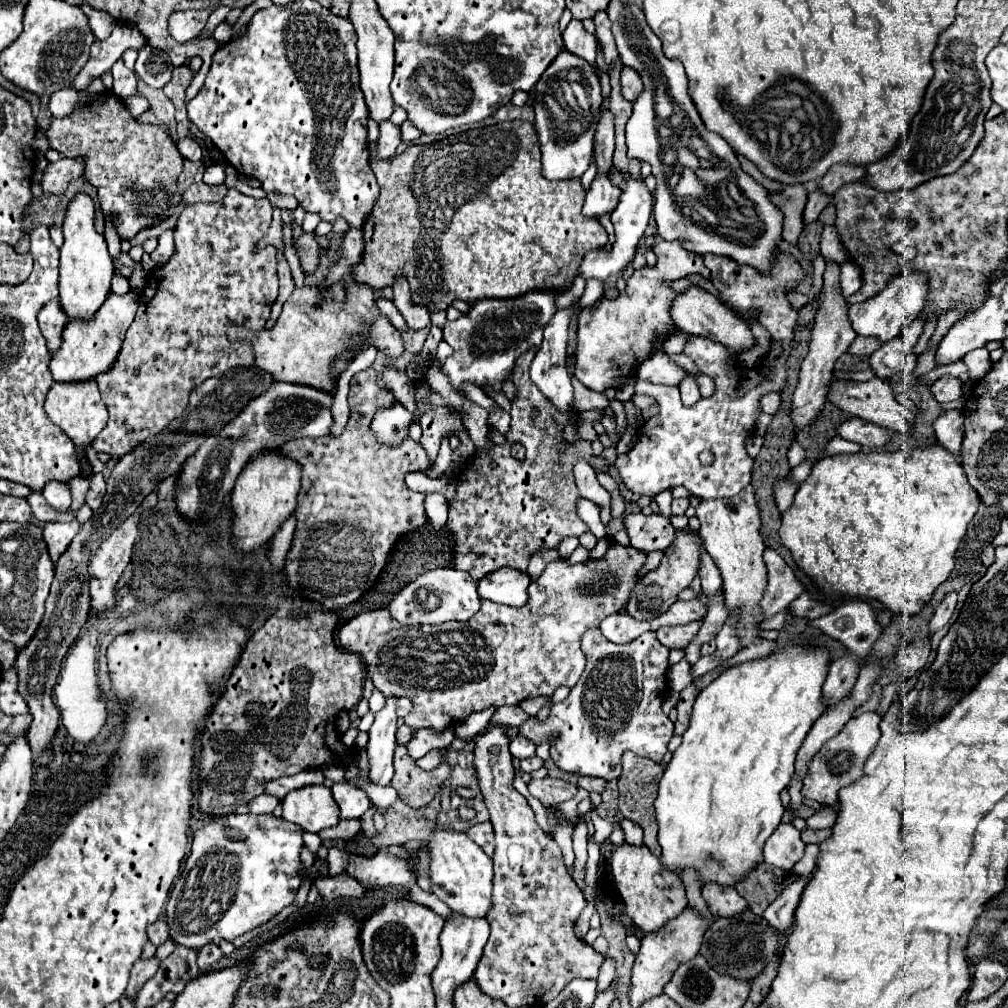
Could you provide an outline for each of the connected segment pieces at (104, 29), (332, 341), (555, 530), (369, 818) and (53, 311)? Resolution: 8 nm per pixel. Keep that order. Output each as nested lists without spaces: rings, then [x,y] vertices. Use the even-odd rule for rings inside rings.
[[[83,4],[81,10],[83,10],[85,16],[89,18],[89,26],[95,30],[95,38],[97,38],[97,40],[103,40],[103,38],[109,38],[109,36],[111,36],[113,26],[115,26],[115,20],[113,20],[107,12],[93,10],[93,8],[87,6],[87,4]]]
[[[351,228],[347,230],[347,236],[343,238],[343,246],[341,246],[341,260],[329,268],[329,274],[327,274],[327,284],[333,286],[337,280],[345,280],[347,284],[347,300],[337,304],[337,302],[327,302],[319,308],[311,308],[311,302],[317,300],[317,296],[321,296],[321,292],[325,290],[317,290],[317,288],[299,288],[299,290],[293,290],[293,294],[289,296],[289,300],[285,302],[283,306],[283,312],[277,320],[277,324],[271,328],[271,330],[261,330],[253,336],[253,332],[245,330],[243,326],[229,326],[229,336],[233,340],[251,340],[253,342],[253,348],[255,348],[255,364],[269,372],[277,382],[291,382],[291,384],[305,384],[305,386],[311,386],[311,388],[337,388],[337,384],[333,384],[333,376],[329,378],[329,364],[333,364],[333,356],[341,356],[341,352],[349,352],[349,348],[357,346],[357,348],[363,348],[363,346],[375,346],[379,352],[385,352],[385,356],[401,356],[403,354],[403,340],[401,340],[401,334],[397,328],[391,326],[391,322],[387,320],[385,314],[381,314],[381,310],[375,306],[375,296],[373,292],[365,286],[365,284],[355,284],[349,276],[349,270],[351,266],[355,266],[359,260],[361,260],[361,254],[363,254],[363,232],[357,230],[357,228]],[[365,320],[369,320],[369,328],[365,330]]]
[[[529,348],[529,352],[525,352],[525,356],[521,356],[521,360],[517,360],[517,368],[513,368],[513,384],[515,384],[515,400],[511,402],[511,424],[509,424],[509,432],[505,434],[507,442],[503,446],[487,446],[485,450],[481,452],[475,452],[473,458],[465,460],[461,464],[461,472],[457,472],[455,476],[455,482],[457,482],[457,492],[455,496],[447,502],[449,504],[449,520],[447,520],[447,528],[449,528],[449,534],[453,536],[453,560],[451,560],[451,566],[453,568],[461,568],[465,572],[469,572],[473,576],[473,580],[481,580],[485,578],[487,574],[495,572],[497,568],[501,566],[511,566],[511,568],[517,568],[521,572],[527,570],[527,564],[529,564],[529,556],[533,556],[533,552],[537,552],[537,548],[557,548],[561,544],[563,538],[569,538],[569,536],[581,536],[583,532],[589,532],[589,526],[577,516],[577,500],[581,498],[579,496],[579,490],[575,486],[575,480],[573,480],[573,466],[579,458],[587,460],[595,472],[609,472],[609,462],[605,462],[603,456],[595,456],[593,450],[591,450],[591,442],[589,440],[583,440],[577,432],[577,424],[579,424],[579,416],[569,416],[569,412],[557,412],[557,408],[553,408],[553,404],[549,404],[549,400],[545,400],[545,396],[541,396],[541,390],[529,380],[529,364],[535,356],[537,348]],[[513,444],[523,444],[525,450],[527,450],[527,460],[525,462],[519,462],[511,456],[511,446]]]
[[[371,806],[371,810],[361,816],[361,834],[363,834],[365,838],[369,838],[369,840],[377,836],[377,830],[375,830],[375,826],[373,826],[373,816],[375,816],[377,810],[379,810],[377,806]]]
[[[51,300],[49,304],[45,304],[45,308],[41,308],[39,312],[39,326],[41,326],[41,332],[47,340],[47,348],[49,352],[57,352],[57,348],[61,346],[61,332],[67,324],[67,316],[65,312],[61,312],[61,306],[59,306],[59,300]]]

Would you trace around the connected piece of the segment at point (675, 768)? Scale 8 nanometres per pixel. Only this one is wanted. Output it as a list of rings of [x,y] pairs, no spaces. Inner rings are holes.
[[[779,648],[779,652],[767,658],[731,666],[701,690],[693,704],[691,724],[663,772],[655,798],[661,864],[669,872],[681,876],[687,868],[693,868],[701,888],[709,882],[735,886],[763,862],[763,844],[781,824],[785,814],[779,792],[789,786],[795,772],[797,750],[813,722],[825,710],[825,704],[821,702],[821,686],[827,678],[827,668],[829,652],[825,648]]]

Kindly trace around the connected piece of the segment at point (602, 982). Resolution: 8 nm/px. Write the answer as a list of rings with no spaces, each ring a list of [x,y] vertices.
[[[605,958],[605,964],[601,966],[601,972],[599,972],[599,978],[597,978],[597,992],[605,992],[611,982],[613,982],[613,962],[609,958]]]

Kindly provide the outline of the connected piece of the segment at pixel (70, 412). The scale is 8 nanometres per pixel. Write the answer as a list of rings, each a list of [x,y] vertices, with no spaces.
[[[89,380],[85,384],[83,382],[81,384],[53,384],[53,388],[47,394],[45,410],[49,414],[49,420],[55,426],[59,426],[79,448],[89,446],[107,424],[107,406],[101,400],[97,382],[93,382],[93,380]]]

